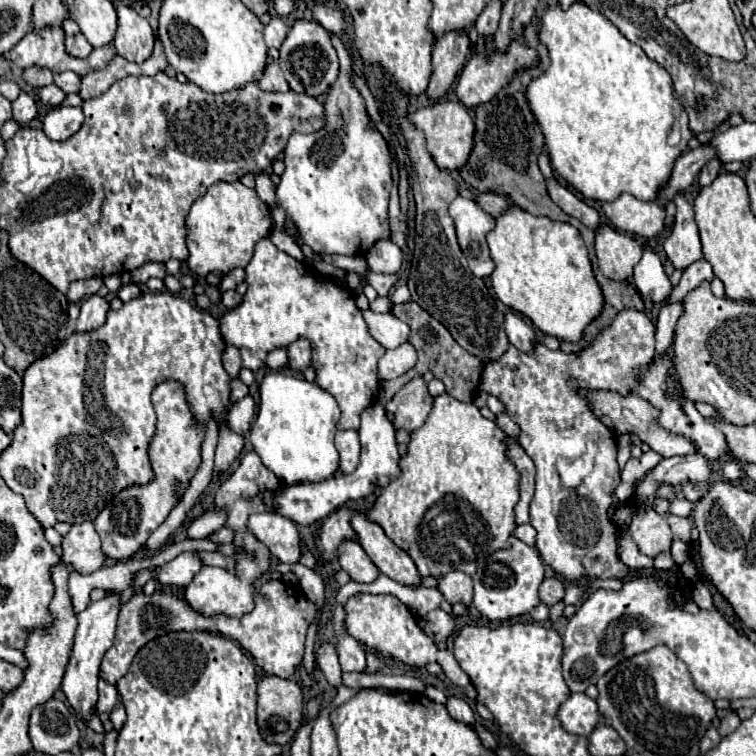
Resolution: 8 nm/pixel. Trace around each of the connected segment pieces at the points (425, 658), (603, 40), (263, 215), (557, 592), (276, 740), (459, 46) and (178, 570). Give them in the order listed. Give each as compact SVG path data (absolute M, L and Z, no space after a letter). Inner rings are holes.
M356 594L346 602L346 630L358 642L370 650L400 660L408 666L422 668L428 662L436 660L438 648L434 640L420 628L414 614L396 598L396 596L374 596L374 594Z
M574 2L568 10L562 10L560 4L548 6L540 16L538 40L550 52L550 68L528 84L526 98L544 134L552 168L582 196L598 202L612 202L622 192L638 200L656 200L658 190L668 182L676 158L686 150L692 136L688 114L680 98L676 98L670 74L630 42L604 14L584 2ZM674 122L680 122L682 138L676 146L670 146L668 134Z
M216 182L208 188L208 192L194 202L188 218L186 218L186 246L190 250L188 256L188 268L194 274L206 276L210 272L224 276L234 268L246 268L246 264L252 258L254 246L258 240L270 236L272 232L272 216L270 216L270 208L266 202L260 200L260 196L256 194L254 188L246 188L242 182Z
M546 578L540 584L540 602L546 606L554 606L556 602L560 602L564 598L564 582L560 578Z
M264 676L260 680L260 684L258 684L258 728L260 728L262 738L268 744L284 746L296 736L298 728L304 722L302 700L304 700L302 688L296 682L290 682L290 680L278 678L278 676Z
M450 32L436 40L432 50L432 78L426 90L426 96L432 104L446 96L468 58L470 48L466 34Z
M184 552L178 558L174 558L172 562L158 566L156 568L156 580L160 584L170 584L170 586L188 586L188 582L192 582L192 578L198 574L198 570L202 568L202 562L196 558L194 552Z

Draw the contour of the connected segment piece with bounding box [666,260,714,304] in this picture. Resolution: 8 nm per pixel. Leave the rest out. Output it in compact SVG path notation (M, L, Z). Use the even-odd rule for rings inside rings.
M696 260L692 262L686 270L684 270L684 276L680 278L680 282L674 286L672 294L668 296L666 304L672 304L672 302L680 302L690 290L694 290L700 282L704 280L712 280L714 274L712 274L712 266L706 262L706 260Z

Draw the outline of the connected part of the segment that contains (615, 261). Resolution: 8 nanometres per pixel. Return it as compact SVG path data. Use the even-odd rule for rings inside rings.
M604 224L596 230L596 256L606 278L614 282L626 282L632 278L632 268L642 258L642 248L628 234L616 232Z

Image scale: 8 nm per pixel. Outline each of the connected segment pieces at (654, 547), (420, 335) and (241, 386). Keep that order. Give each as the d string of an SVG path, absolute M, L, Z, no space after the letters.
M642 508L632 518L628 532L638 550L650 558L656 558L662 552L670 552L672 530L666 522L666 516L658 514L654 508Z
M416 302L396 304L392 308L392 314L410 326L410 338L408 340L418 350L418 362L414 368L410 368L406 374L398 376L396 380L382 382L380 392L378 392L378 402L384 406L406 382L410 382L416 376L426 374L426 370L434 372L434 376L446 384L446 392L452 398L456 398L460 402L472 402L474 394L478 390L478 384L480 384L480 372L482 372L480 366L484 366L484 364L480 364L480 358L476 358L474 354L468 354L468 350L464 350L440 322L436 318L432 318L426 310L422 310Z
M232 380L232 402L230 402L230 406L234 404L234 402L238 402L238 400L242 400L244 396L248 394L248 386L242 382L242 380Z

